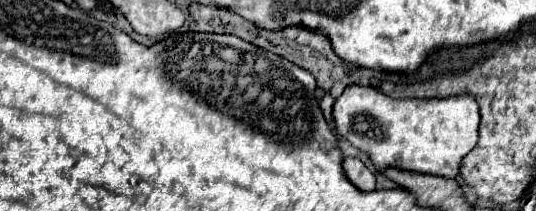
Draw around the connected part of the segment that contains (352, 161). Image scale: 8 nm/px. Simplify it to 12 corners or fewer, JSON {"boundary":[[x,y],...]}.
{"boundary":[[343,158],[347,178],[359,190],[375,190],[375,172],[359,158]]}

